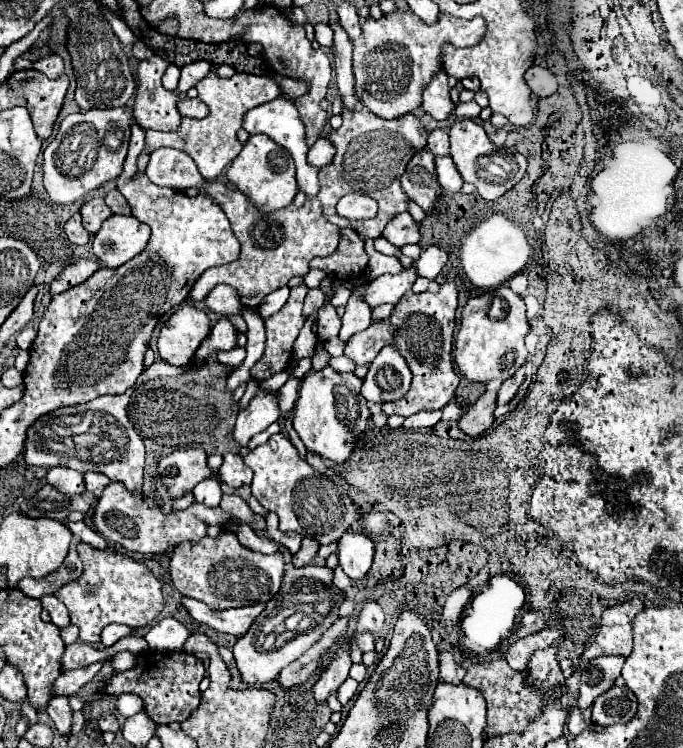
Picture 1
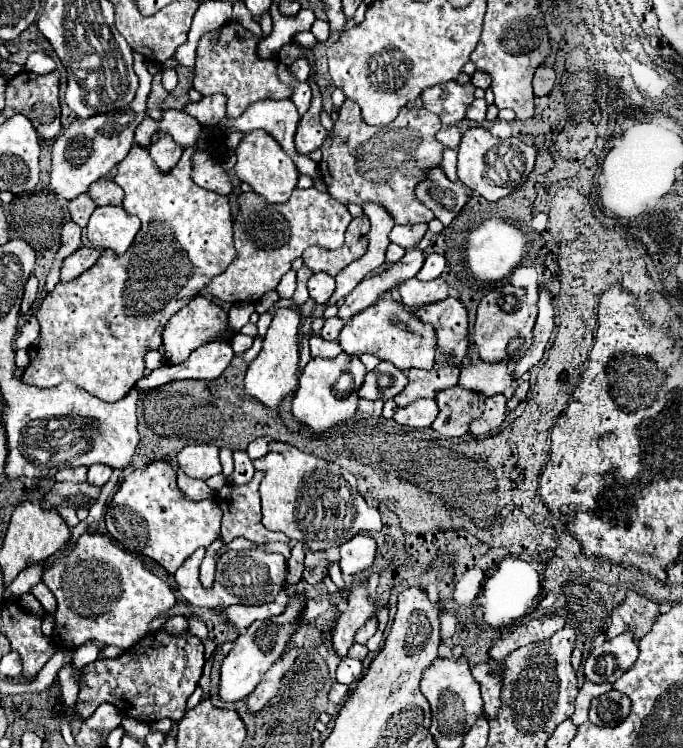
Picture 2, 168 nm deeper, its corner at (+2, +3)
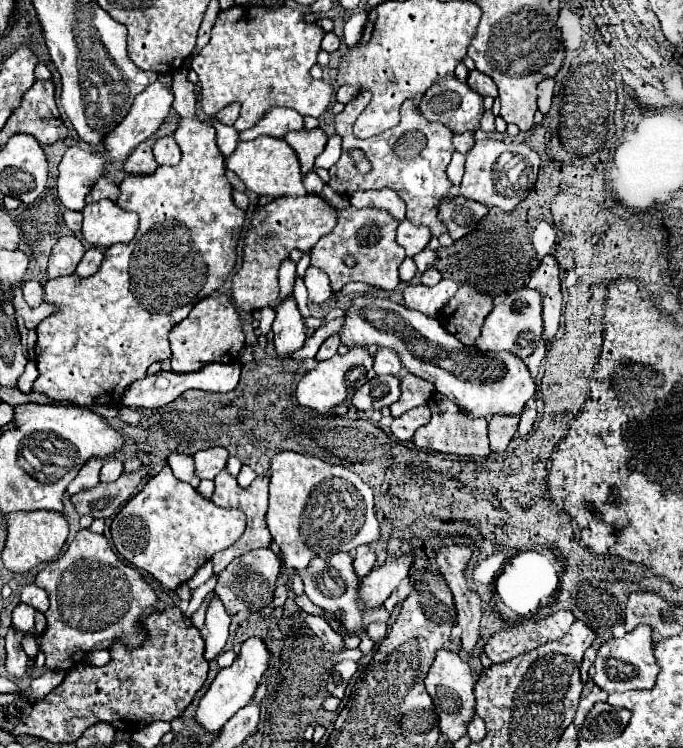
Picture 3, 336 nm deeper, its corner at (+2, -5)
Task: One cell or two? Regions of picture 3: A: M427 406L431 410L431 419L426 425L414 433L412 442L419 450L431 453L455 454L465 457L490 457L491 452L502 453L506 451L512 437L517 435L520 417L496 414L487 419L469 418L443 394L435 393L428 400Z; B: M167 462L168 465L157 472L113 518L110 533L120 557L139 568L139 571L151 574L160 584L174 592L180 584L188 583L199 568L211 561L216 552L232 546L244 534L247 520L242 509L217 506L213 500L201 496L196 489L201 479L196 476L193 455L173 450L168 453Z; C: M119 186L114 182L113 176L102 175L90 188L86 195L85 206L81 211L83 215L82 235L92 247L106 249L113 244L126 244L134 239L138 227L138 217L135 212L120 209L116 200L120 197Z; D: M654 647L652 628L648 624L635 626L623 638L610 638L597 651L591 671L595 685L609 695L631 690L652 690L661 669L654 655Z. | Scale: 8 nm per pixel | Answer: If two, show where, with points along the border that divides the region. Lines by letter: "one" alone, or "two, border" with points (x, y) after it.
A: two, border (487, 419), (488, 445), (492, 451)
B: two, border (169, 464), (169, 468), (177, 479), (183, 480), (195, 488)
C: two, border (115, 202), (108, 198), (102, 198), (85, 203)
D: one

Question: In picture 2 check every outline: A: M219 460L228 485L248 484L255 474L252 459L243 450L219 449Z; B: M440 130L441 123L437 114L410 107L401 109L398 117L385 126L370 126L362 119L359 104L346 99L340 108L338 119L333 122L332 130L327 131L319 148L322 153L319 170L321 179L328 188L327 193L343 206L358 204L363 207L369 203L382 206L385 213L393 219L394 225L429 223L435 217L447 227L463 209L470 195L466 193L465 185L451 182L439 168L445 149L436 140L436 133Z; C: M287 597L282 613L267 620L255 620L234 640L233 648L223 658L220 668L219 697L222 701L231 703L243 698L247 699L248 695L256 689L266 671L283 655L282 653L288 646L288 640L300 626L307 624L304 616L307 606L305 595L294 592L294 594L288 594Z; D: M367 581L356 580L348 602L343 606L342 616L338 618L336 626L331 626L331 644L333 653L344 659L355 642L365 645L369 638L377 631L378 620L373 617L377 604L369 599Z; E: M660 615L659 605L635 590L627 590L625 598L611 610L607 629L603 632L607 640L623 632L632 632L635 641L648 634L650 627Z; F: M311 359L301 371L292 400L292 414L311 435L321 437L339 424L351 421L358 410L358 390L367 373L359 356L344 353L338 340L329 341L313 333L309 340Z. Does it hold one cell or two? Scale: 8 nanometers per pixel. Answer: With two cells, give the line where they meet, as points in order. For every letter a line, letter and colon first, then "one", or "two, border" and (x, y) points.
A: two, border (233, 451), (232, 470), (226, 475)
B: two, border (438, 167), (431, 167), (414, 186), (415, 195), (435, 216)
C: one
D: two, border (372, 617), (355, 632), (355, 641)
E: one
F: two, border (342, 352), (330, 358), (318, 356), (311, 358)

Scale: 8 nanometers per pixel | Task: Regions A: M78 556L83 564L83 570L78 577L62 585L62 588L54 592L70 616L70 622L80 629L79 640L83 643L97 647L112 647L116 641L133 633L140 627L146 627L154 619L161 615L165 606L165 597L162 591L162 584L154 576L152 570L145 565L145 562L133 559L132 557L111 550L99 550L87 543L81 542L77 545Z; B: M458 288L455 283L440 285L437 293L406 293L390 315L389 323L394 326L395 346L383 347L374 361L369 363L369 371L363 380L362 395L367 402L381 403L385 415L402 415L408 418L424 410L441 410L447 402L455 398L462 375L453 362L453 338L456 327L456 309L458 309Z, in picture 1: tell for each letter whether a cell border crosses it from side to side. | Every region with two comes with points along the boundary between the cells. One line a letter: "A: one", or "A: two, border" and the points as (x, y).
A: two, border (133, 629), (120, 623), (108, 624), (100, 633), (100, 646)
B: two, border (395, 346), (411, 372), (411, 379), (408, 389), (399, 398), (382, 404)

